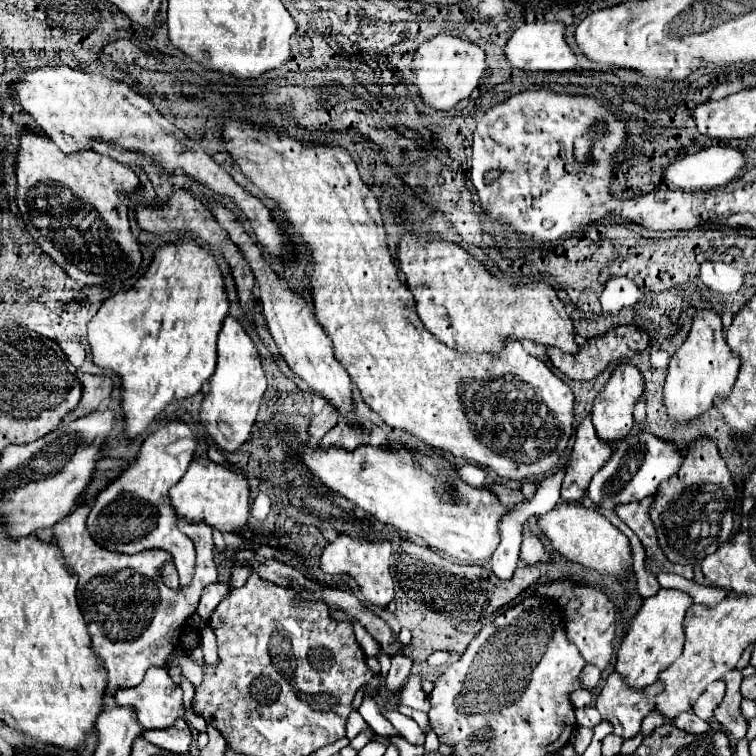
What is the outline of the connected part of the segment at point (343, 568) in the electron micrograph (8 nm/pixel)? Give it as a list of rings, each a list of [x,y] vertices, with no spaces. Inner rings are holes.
[[[340,535],[334,543],[326,545],[324,553],[320,555],[318,567],[322,573],[328,573],[328,575],[352,577],[358,583],[366,601],[372,605],[388,607],[388,603],[394,599],[394,577],[390,573],[390,567],[392,567],[392,545],[390,545],[390,541],[370,543],[370,541],[364,541],[360,537]]]

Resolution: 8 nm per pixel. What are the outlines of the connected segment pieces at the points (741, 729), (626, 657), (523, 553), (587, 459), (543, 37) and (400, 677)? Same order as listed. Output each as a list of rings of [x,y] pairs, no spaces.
[[[734,669],[732,673],[724,675],[724,681],[728,685],[728,691],[726,691],[724,701],[716,709],[714,717],[720,721],[720,725],[722,725],[724,731],[728,731],[736,741],[740,741],[740,739],[744,739],[746,729],[748,729],[748,719],[740,711],[742,673],[738,669]]]
[[[660,589],[654,597],[644,599],[638,615],[632,619],[628,635],[624,637],[618,653],[616,653],[616,667],[614,671],[622,675],[624,683],[630,689],[642,691],[658,679],[658,673],[664,671],[684,647],[684,615],[686,609],[692,605],[692,597],[684,591],[676,589]]]
[[[522,529],[522,547],[520,547],[520,561],[528,567],[534,567],[534,565],[540,565],[540,563],[552,563],[554,559],[550,557],[546,545],[542,545],[540,537],[530,531],[530,529]]]
[[[586,417],[578,427],[570,463],[564,473],[564,481],[562,481],[564,503],[578,503],[584,497],[592,475],[608,461],[610,453],[612,447],[604,445],[604,441],[596,437],[590,417]]]
[[[524,23],[512,33],[504,47],[504,57],[510,69],[518,71],[574,71],[576,55],[564,39],[562,23]]]
[[[394,655],[394,663],[388,671],[388,677],[386,677],[386,691],[392,693],[396,689],[400,689],[406,681],[406,677],[410,675],[410,669],[412,669],[412,661],[404,655]]]

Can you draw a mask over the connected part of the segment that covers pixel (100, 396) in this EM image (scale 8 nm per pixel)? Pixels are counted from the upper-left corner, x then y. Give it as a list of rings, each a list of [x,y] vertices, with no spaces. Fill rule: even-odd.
[[[80,373],[80,383],[82,383],[82,399],[76,405],[76,409],[66,415],[66,419],[90,415],[92,411],[96,411],[100,401],[104,401],[112,393],[112,379],[110,377]]]

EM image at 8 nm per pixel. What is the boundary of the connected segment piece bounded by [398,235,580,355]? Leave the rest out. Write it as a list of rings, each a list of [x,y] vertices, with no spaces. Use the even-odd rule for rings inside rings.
[[[404,235],[398,243],[398,259],[424,327],[450,349],[498,355],[504,341],[528,339],[538,345],[558,347],[564,353],[578,353],[580,345],[574,339],[572,319],[554,287],[546,281],[508,285],[508,281],[492,277],[462,247],[422,235]]]

